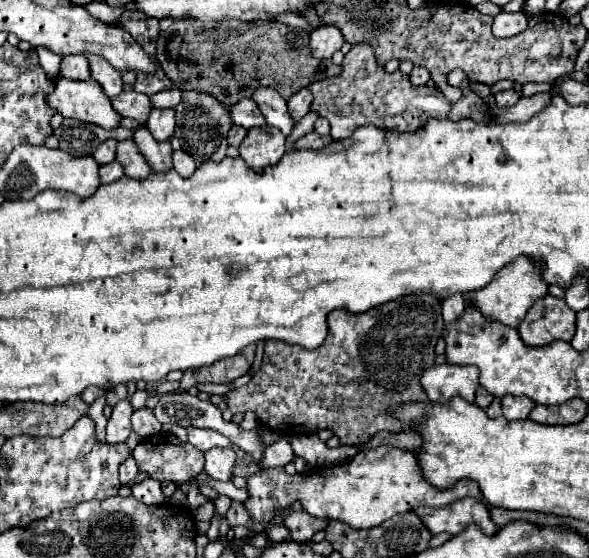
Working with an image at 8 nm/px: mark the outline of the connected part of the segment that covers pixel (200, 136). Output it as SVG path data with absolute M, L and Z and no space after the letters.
M182 91L182 101L176 107L176 133L174 137L180 139L180 145L192 159L200 165L204 161L222 161L226 157L226 135L232 127L230 111L220 105L212 95L200 91Z

